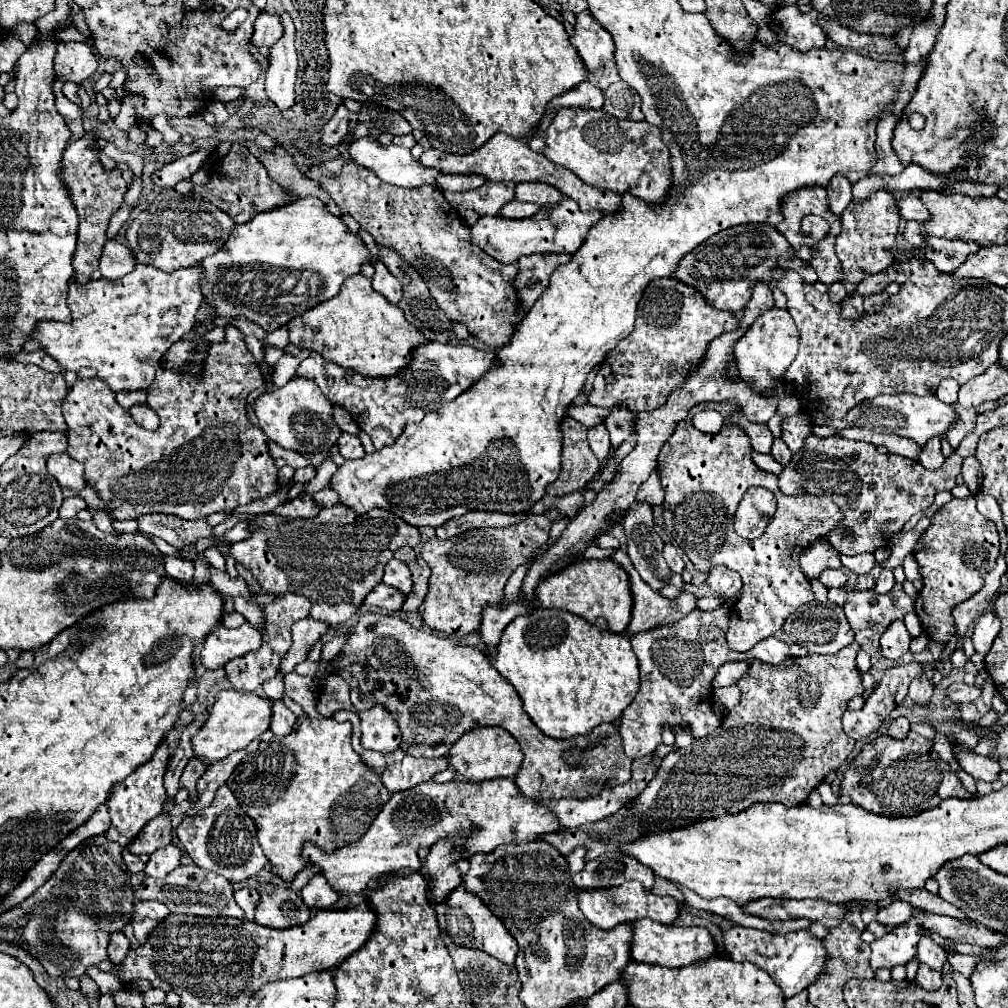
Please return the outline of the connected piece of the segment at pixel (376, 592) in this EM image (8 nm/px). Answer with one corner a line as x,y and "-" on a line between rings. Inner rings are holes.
379,583
365,599
365,605
369,607
379,607
379,609
387,609
387,611
397,611
401,607
401,603
405,601
405,595
395,591
395,587
391,589
385,583

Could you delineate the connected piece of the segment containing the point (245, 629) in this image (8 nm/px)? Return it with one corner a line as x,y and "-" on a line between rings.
249,623
237,629
217,625
203,643
201,663
207,669
223,669
225,663
229,663
231,659
259,651
257,647
261,647
261,643
263,643
261,631
257,631

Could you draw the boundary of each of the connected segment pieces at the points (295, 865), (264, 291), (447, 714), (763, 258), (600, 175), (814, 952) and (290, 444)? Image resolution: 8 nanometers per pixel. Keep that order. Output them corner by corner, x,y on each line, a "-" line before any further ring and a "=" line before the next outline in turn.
297,673
285,675
285,695
303,707
303,715
295,729
285,737
275,737
269,743
261,743
259,749
249,751
243,761
235,767
227,781
227,787
235,793
241,807
257,823
257,839
275,867
273,871
283,879
291,881
307,863
301,859
301,847
305,841
317,843
325,851
349,845
357,841
373,823
375,815
381,811
385,801
391,797
385,789
381,777
373,773
367,763
351,747
351,723
335,723
317,713
317,688
313,679
301,677
=
305,197
295,199
285,207
257,213
249,223
235,225
227,239
227,249
223,247
199,263
203,273
199,285
203,291
203,303
217,311
217,317
245,317
271,333
317,303
335,297
345,277
359,273
359,267
367,259
369,251
361,237
351,235
347,225
329,213
317,197
=
367,613
365,617
361,617
341,649
337,673
343,675
351,685
351,703
357,711
367,711
373,705
383,703
391,711
391,715
397,717
403,735
401,749
413,757
443,757
463,733
481,725
499,725
507,729
525,751
523,767
515,783
521,793
529,795
531,799
587,799
603,789
627,783
631,777
631,759
623,753
623,743
617,727
603,723
595,727
589,737
581,735
565,741
537,731
537,727
533,727
531,723
531,717
523,711
523,701
519,699
513,685
507,683
507,679
503,679
499,671
495,671
483,651
461,645
453,639
445,639
445,635
415,629
401,617
381,613
=
747,223
719,231
713,239
701,243
697,251
691,251
681,259
673,277
697,287
697,291
701,291
709,303
715,303
717,309
739,311
749,303
751,291
757,283
769,285
773,281
779,259
793,259
793,255
791,245
775,227
765,223
=
563,107
557,111
555,119
551,121
547,133
545,133
545,149
543,155
549,157
555,165
567,167
573,171
579,179
583,179
587,185
609,189
615,193
633,193
647,203
661,203
661,199
667,195
669,189
669,175
671,175
671,163
669,163
669,151
665,143
661,141
661,131
655,125
649,125
647,121
621,121
617,117
607,115
601,109
575,109
575,107
=
733,927
725,933
725,953
733,961
751,961
759,969
767,971
769,977
781,987
783,995
793,997
795,993
809,987
809,983
815,981
815,977
823,971
827,953
821,947
821,939
813,937
807,929
793,931
793,933
769,933
759,929
747,929
747,927
=
293,377
283,387
259,395
253,403
253,409
267,439
279,443
283,449
301,453
313,467
321,465
341,435
341,429
333,419
333,405
325,399
325,395
321,395
319,387
305,377

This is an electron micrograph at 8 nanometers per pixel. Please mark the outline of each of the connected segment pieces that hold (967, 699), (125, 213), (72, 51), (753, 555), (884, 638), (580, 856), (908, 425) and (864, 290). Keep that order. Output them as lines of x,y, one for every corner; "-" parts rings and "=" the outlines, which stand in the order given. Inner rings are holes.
957,681
953,683
949,689
947,689
947,695
953,703
961,705
961,703
971,703
971,701
977,701
981,697
981,687
977,685
967,685
963,681
=
123,205
119,211
117,211
111,218
108,229
107,229
107,236
108,239
115,238
115,235
117,235
119,229
122,227
122,225
126,222
126,220
129,218
130,211
132,210
132,207
129,205
=
61,41
55,55
55,77
81,83
97,71
97,57
87,43
=
725,401
691,407
687,419
677,423
669,443
661,449
657,473
665,489
663,519
675,543
687,553
699,571
707,573
715,565
727,565
743,579
743,599
739,599
733,607
726,633
729,647
743,653
777,633
797,607
813,601
811,585
799,569
799,555
815,543
817,537
827,535
833,529
833,523
839,525
843,513
829,497
783,495
777,487
777,477
753,463
753,447
747,433
729,421
733,411
733,403
-
701,409
723,409
723,413
727,413
719,433
701,433
693,427
691,417
-
751,485
761,485
773,491
779,505
765,533
755,541
745,541
731,531
737,503
-
725,527
729,531
725,531
=
901,619
893,621
881,635
881,655
887,659
899,659
909,651
911,635
=
577,847
575,851
571,851
565,859
567,859
567,865
571,869
571,873
579,873
585,869
585,847
=
897,393
897,395
877,395
873,399
861,401
857,407
853,407
845,421
853,423
855,427
867,427
867,429
879,429
883,433
895,433
901,437
909,437
919,445
925,445
929,437
943,435
947,427
953,423
955,411
951,405
945,405
935,395
913,395
913,393
=
887,269
878,274
869,276
857,285
855,293
861,295
861,297
869,297
869,295
875,295
875,293
881,293
883,289
891,282
895,281
896,274
893,270

